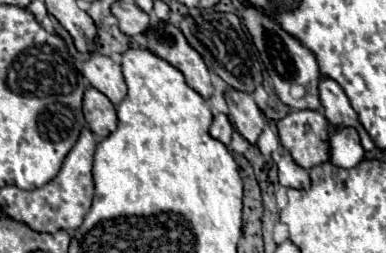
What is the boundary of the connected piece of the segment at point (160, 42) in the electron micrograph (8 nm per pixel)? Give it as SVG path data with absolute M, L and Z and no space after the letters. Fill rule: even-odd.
M170 22L154 24L144 32L144 40L146 40L146 48L152 54L166 60L168 64L172 64L184 74L186 84L190 88L194 88L204 98L212 96L214 88L210 82L210 72L202 62L202 56L186 42L178 26Z

